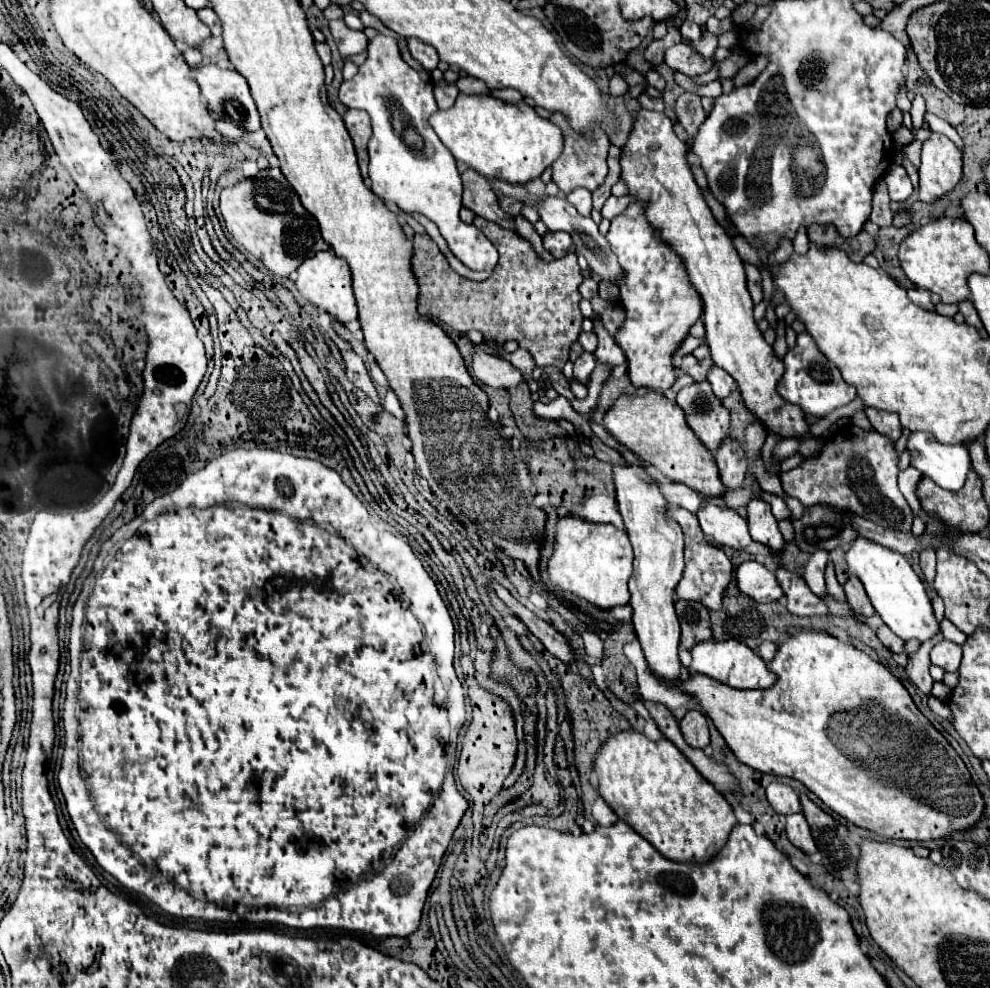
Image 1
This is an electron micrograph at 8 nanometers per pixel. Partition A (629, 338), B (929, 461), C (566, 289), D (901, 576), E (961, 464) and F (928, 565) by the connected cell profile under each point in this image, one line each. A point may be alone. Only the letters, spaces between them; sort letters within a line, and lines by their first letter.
A
B E
C
D
F

